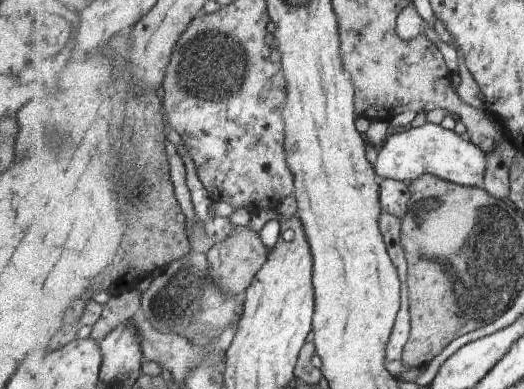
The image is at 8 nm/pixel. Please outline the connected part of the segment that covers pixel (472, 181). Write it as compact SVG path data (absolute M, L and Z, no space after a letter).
M433 123L394 134L378 150L375 169L382 179L398 179L405 183L416 181L423 174L435 174L447 181L467 187L476 187L485 180L487 152L475 145L465 134Z

